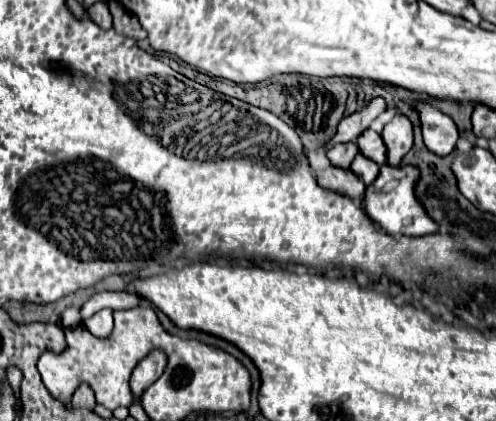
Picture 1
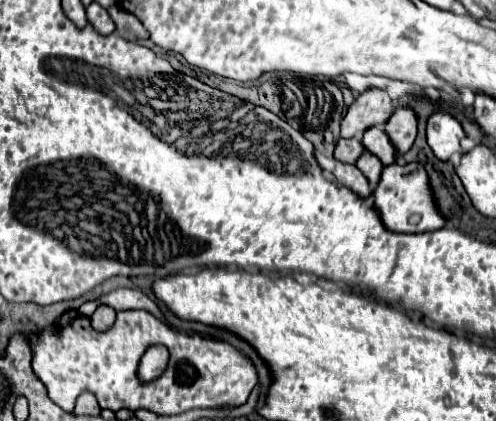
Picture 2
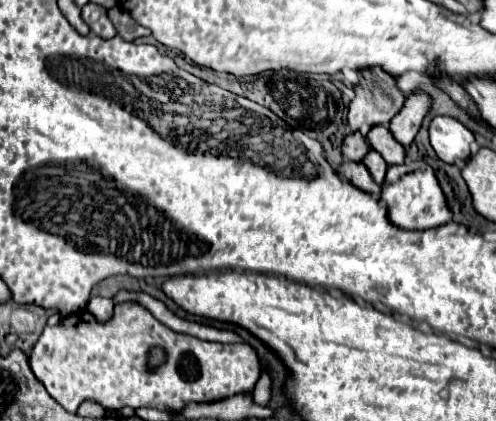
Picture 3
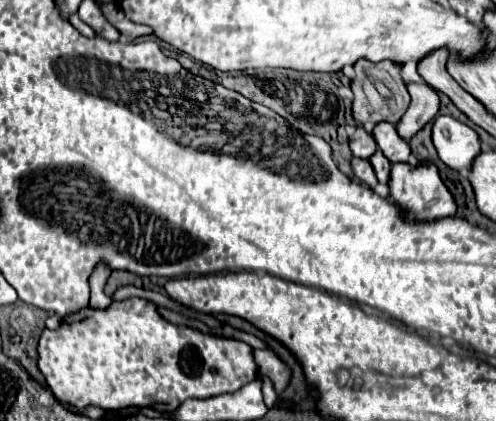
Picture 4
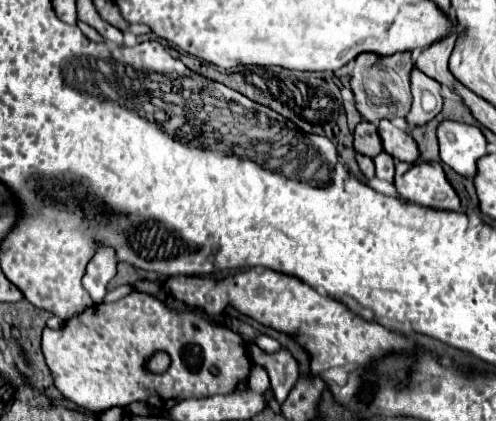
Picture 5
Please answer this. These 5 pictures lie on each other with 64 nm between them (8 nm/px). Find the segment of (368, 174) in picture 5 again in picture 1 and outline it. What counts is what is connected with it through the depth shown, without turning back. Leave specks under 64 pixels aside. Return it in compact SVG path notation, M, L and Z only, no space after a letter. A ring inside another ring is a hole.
M330 166L326 170L320 170L316 172L316 182L330 190L330 192L336 192L336 194L342 194L342 196L348 196L352 198L354 202L362 200L364 196L364 182L350 170L344 170L344 168L336 168L336 166Z

